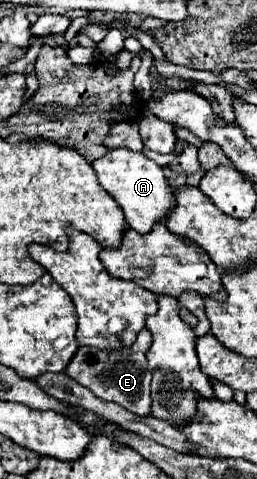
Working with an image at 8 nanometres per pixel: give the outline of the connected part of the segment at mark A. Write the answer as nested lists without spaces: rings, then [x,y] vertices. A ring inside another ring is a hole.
[[[111,149],[103,159],[93,161],[93,169],[103,189],[111,193],[111,197],[123,209],[129,227],[137,233],[149,233],[155,223],[167,219],[177,203],[173,197],[173,187],[167,183],[163,169],[155,161],[147,159],[143,153],[135,153],[129,149]]]

